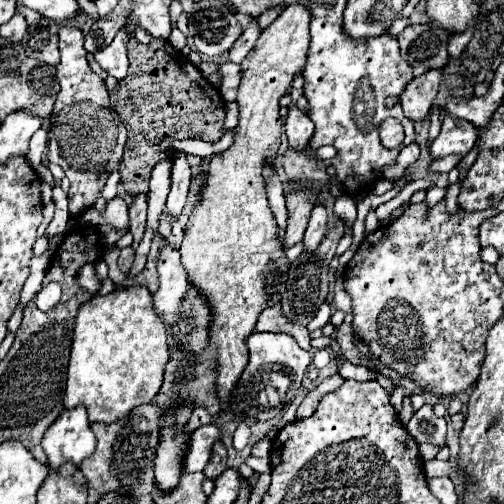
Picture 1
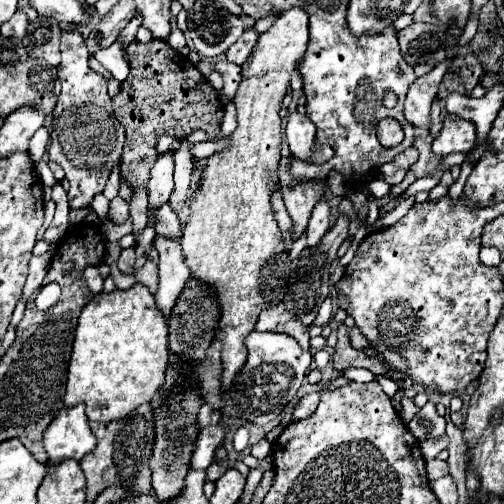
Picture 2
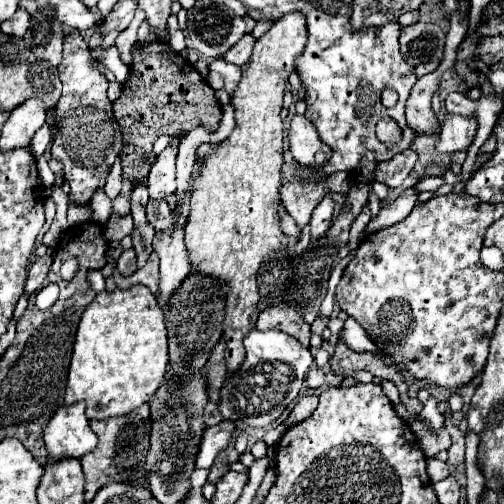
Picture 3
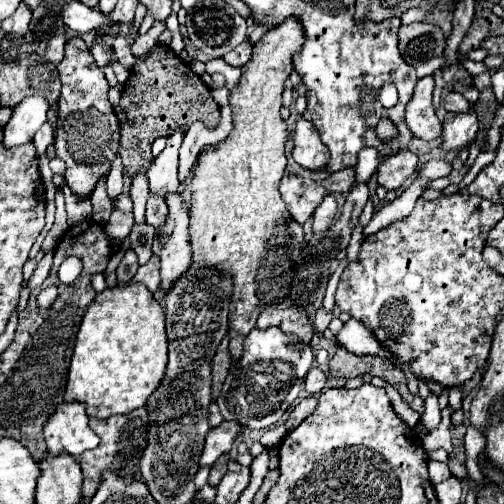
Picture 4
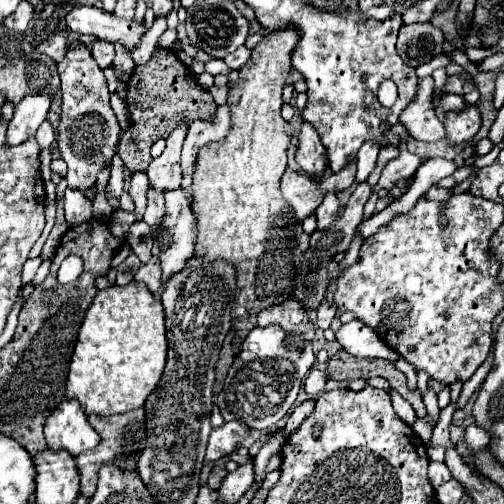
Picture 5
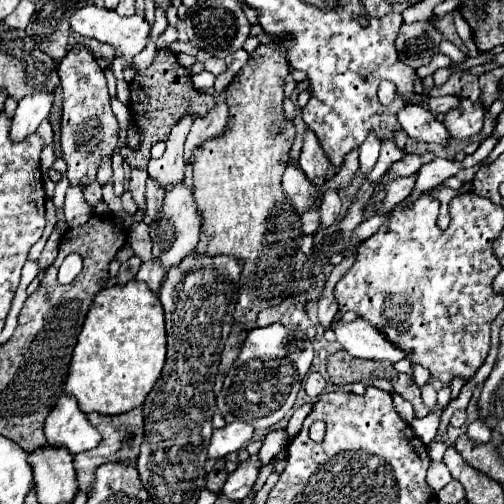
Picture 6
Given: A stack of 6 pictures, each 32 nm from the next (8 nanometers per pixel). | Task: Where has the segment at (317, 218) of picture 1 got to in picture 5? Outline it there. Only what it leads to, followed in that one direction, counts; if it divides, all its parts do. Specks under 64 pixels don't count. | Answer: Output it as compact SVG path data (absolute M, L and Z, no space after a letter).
M326 192L324 202L316 208L316 216L318 216L318 230L326 230L326 228L336 220L338 210L340 210L338 196L336 196L334 192Z

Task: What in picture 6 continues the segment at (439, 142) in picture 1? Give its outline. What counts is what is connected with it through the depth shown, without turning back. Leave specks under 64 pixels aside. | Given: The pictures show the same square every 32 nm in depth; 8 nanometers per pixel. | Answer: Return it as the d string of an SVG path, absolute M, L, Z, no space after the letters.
M460 98L460 104L444 114L444 126L448 128L450 136L458 140L470 140L476 136L484 126L484 104L478 98L470 102L468 98Z

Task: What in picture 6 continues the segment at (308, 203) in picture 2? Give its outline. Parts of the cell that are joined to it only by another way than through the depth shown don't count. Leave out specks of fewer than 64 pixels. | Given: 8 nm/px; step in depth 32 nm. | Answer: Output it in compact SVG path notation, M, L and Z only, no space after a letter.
M288 162L286 170L284 170L284 178L282 178L282 188L288 196L288 200L292 202L292 206L298 210L298 214L308 212L312 206L316 206L320 200L316 186L312 186L308 182L308 178L304 176L304 172L298 168L296 162Z

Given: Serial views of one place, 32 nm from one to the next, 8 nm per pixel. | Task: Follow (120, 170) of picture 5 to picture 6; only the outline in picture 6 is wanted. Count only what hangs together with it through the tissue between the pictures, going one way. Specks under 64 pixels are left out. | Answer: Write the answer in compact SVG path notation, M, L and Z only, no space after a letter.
M118 152L112 156L112 164L114 164L114 192L116 192L116 196L122 196L126 174L124 174L124 160Z

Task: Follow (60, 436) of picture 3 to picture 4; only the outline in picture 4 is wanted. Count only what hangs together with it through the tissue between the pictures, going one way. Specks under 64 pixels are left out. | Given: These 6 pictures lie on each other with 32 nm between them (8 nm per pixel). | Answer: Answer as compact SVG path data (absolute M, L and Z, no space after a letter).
M62 402L48 418L44 436L50 454L68 452L74 458L100 442L98 434L88 426L88 416L80 402Z

